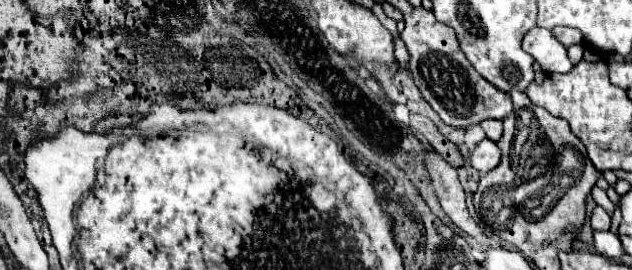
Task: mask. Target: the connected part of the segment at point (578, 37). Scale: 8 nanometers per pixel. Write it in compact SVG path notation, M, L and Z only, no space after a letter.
M558 27L558 29L552 29L552 33L554 33L554 37L564 47L570 47L570 45L574 44L584 44L584 35L578 29L574 29L574 27Z

